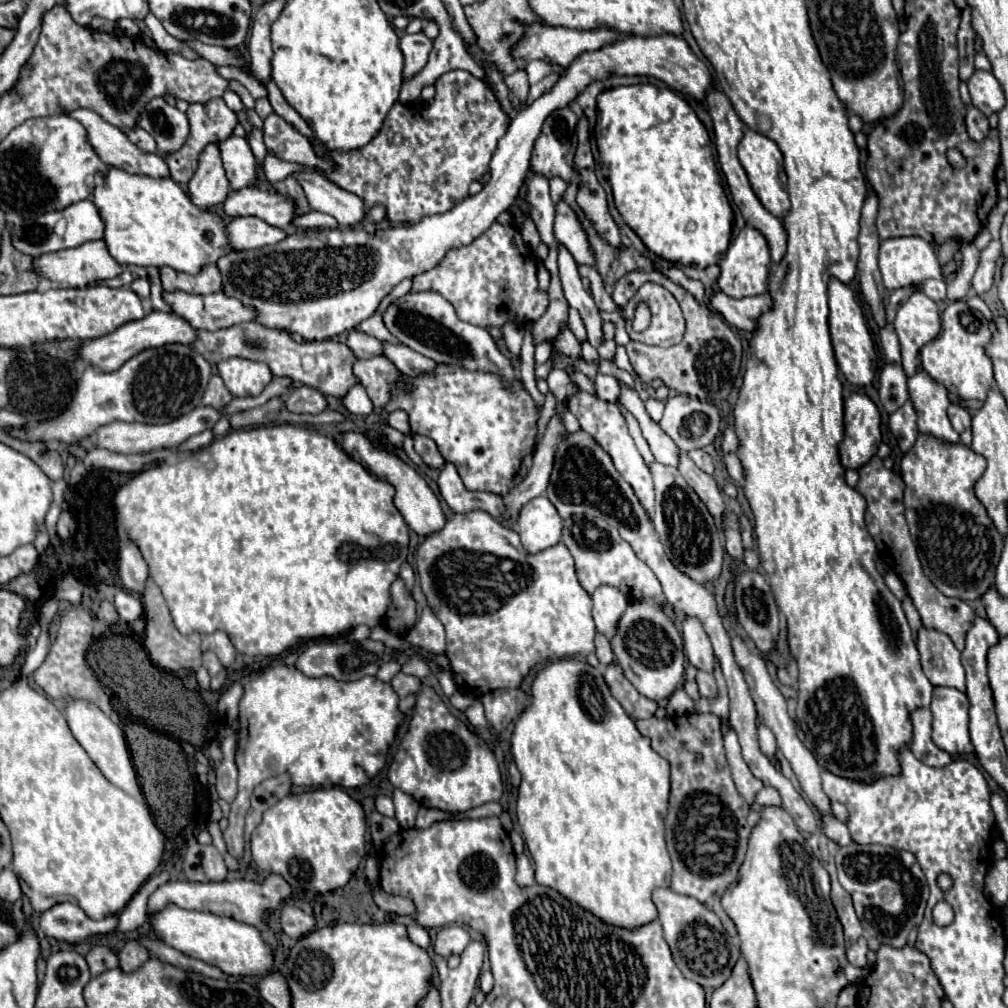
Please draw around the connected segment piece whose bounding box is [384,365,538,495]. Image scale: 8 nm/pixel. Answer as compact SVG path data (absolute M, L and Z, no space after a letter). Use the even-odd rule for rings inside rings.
M438 365L438 373L436 375L422 375L418 379L414 377L408 377L408 381L414 383L414 391L410 393L404 393L404 391L394 391L394 399L384 407L386 413L392 413L392 411L406 411L408 417L410 417L410 433L416 435L426 435L430 439L436 441L442 457L446 461L452 461L460 473L460 477L464 479L464 485L470 489L470 491L492 491L492 493L498 493L498 495L504 495L510 487L514 487L516 483L520 483L524 479L524 475L528 473L528 467L532 465L532 453L534 453L534 437L536 437L536 419L538 419L538 413L534 409L534 401L532 397L528 395L528 391L524 387L518 387L516 391L508 391L504 387L500 387L500 379L492 379L492 375L476 375L476 373L470 373L470 371L456 371L456 367L444 367L444 365Z

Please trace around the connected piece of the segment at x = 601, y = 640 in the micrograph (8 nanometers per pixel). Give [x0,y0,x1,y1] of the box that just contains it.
[596,633,612,663]

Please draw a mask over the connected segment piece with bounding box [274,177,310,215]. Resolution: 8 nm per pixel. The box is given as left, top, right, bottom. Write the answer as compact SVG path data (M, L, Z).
M288 177L288 179L280 181L280 183L276 183L274 187L276 187L276 191L278 191L278 193L288 195L288 197L292 197L292 199L296 201L296 205L298 205L298 207L296 207L296 215L310 211L308 203L306 203L306 199L304 199L304 191L302 191L302 187L300 187L292 177Z

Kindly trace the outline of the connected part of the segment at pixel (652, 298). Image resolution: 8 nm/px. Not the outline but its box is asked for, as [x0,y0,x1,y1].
[618,283,684,347]

